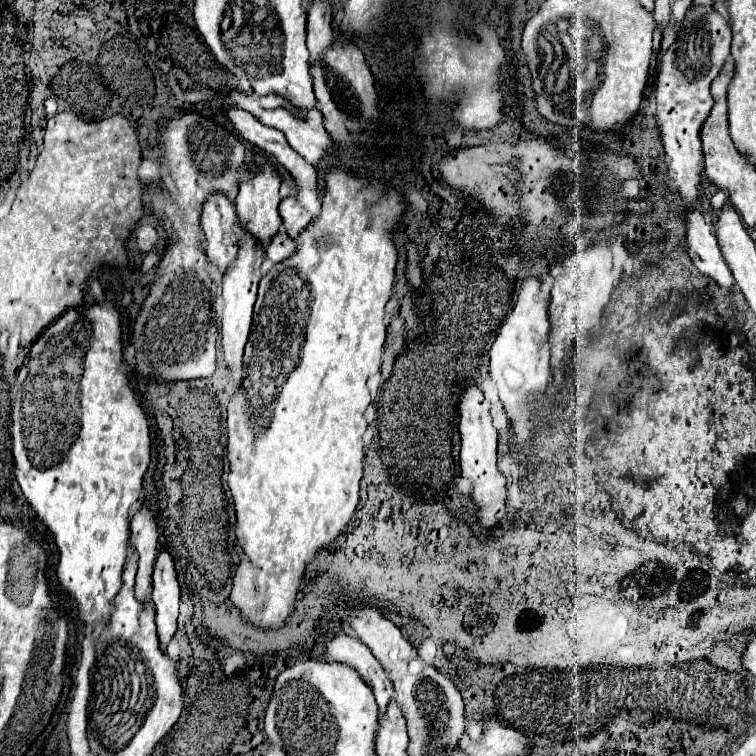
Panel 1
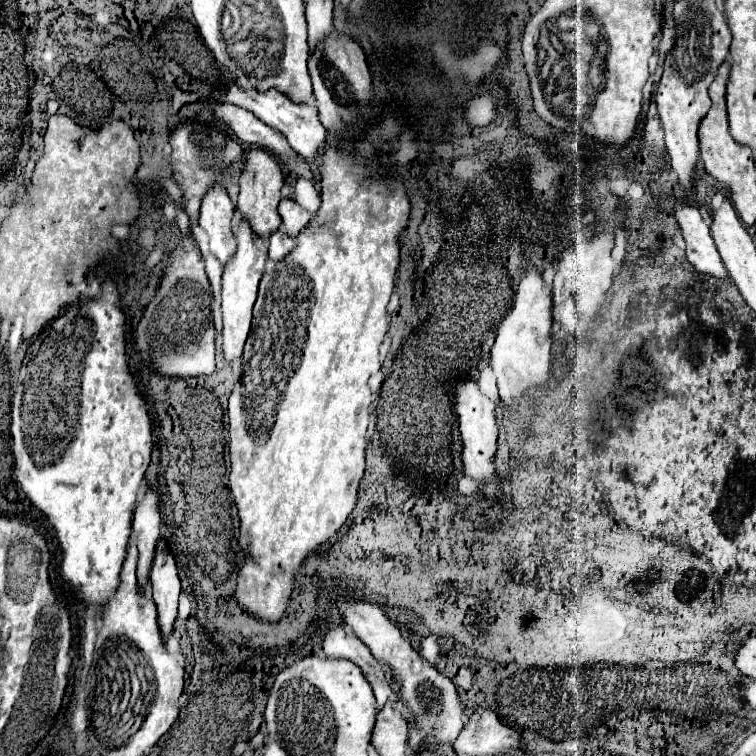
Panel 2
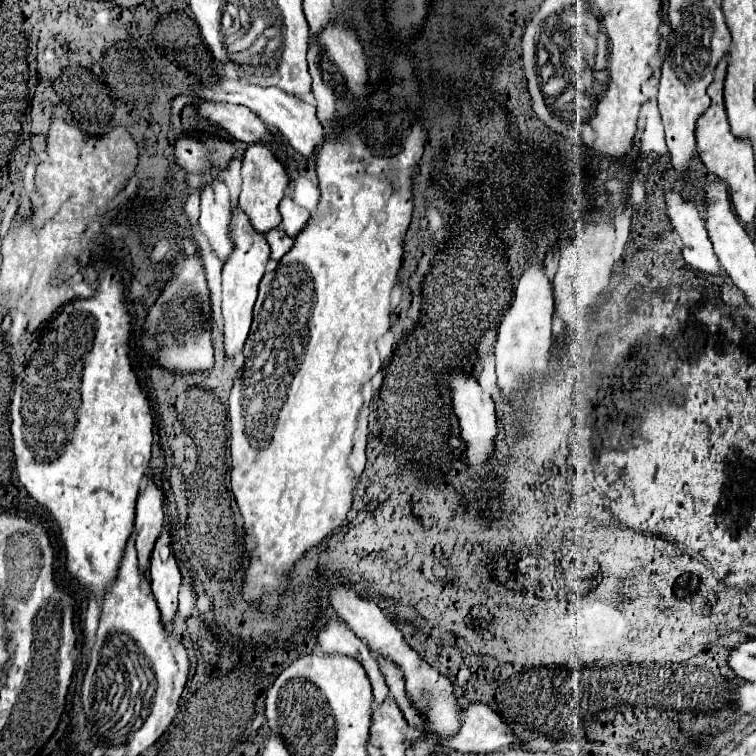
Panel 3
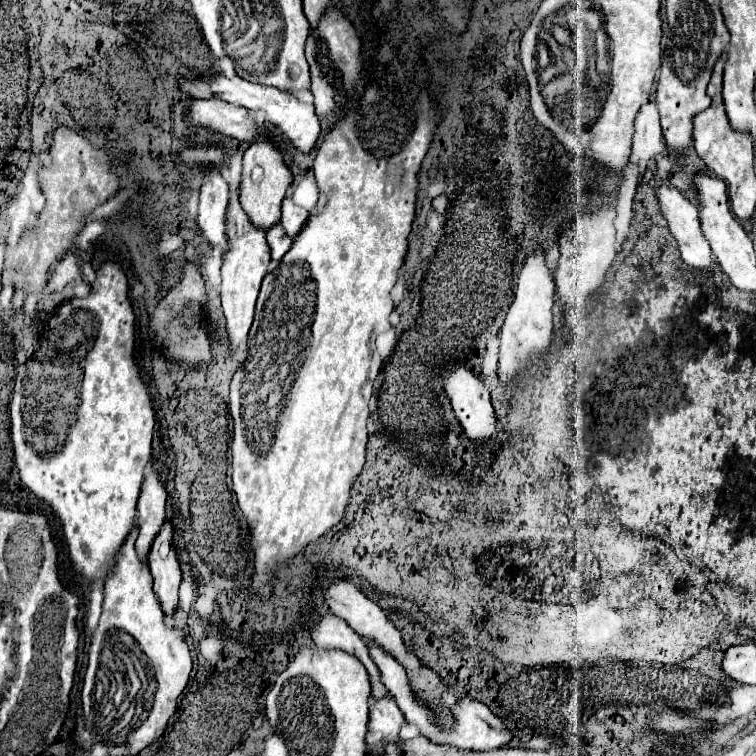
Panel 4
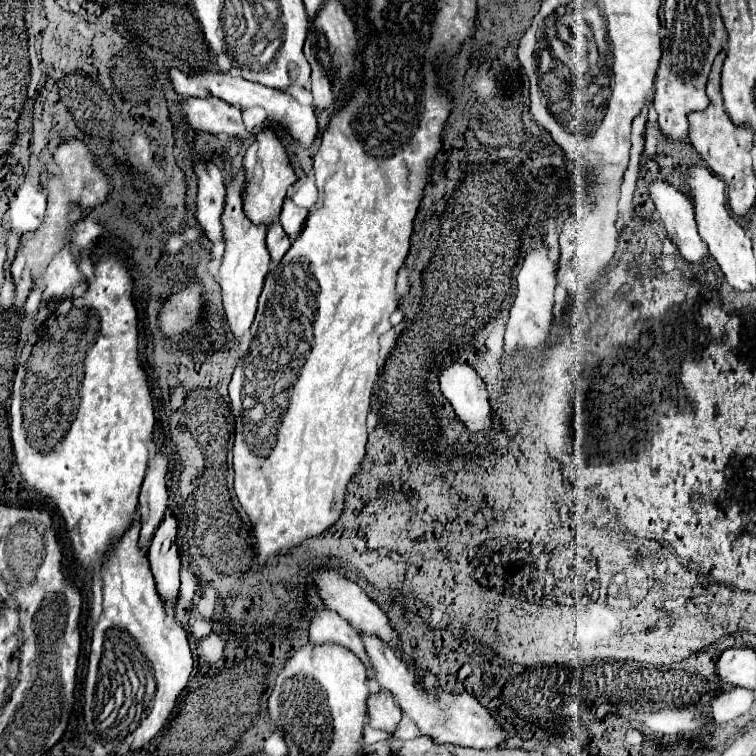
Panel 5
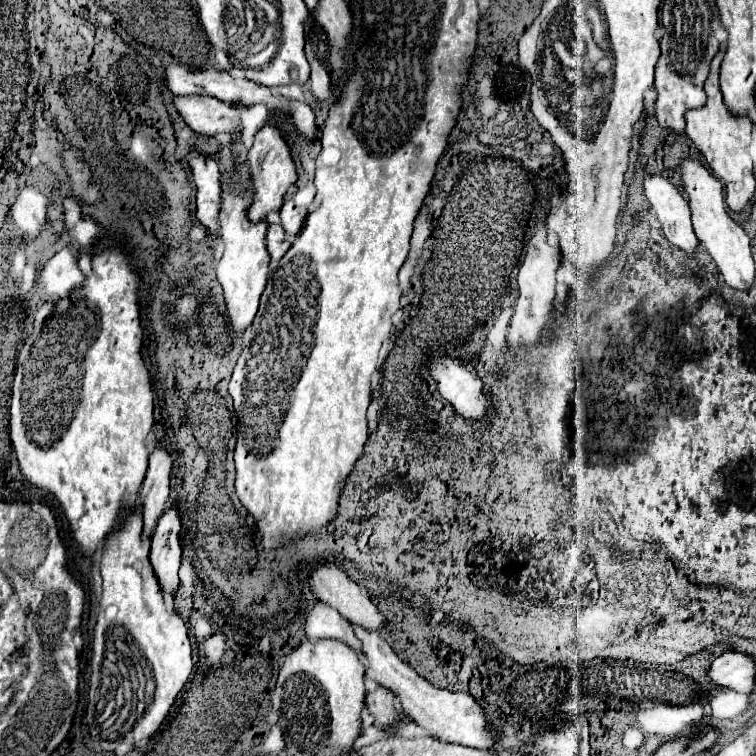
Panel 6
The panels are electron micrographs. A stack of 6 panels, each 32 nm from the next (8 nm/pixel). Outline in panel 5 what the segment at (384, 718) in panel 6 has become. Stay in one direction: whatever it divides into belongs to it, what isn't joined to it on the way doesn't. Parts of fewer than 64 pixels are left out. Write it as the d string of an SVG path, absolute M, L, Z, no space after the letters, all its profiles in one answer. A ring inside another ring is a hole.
M382 690L378 694L370 694L368 716L370 716L370 728L380 730L388 736L396 734L398 724L402 720L402 712L400 712L398 704L394 702L394 696L388 690Z

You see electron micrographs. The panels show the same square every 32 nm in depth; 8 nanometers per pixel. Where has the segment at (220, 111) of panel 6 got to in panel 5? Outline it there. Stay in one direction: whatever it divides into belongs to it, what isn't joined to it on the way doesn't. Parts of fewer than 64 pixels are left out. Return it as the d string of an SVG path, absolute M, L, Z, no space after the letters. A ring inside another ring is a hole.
M186 98L182 104L182 114L192 128L210 134L228 134L234 138L246 136L246 126L242 122L242 108L230 106L218 98Z

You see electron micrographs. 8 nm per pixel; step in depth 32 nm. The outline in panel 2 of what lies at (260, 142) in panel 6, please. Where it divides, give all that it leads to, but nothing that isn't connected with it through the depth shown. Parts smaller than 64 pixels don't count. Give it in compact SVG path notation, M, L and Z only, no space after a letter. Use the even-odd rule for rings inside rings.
M260 148L250 150L250 154L246 156L244 172L240 176L240 194L238 194L236 210L242 214L244 220L248 220L252 232L258 234L260 238L268 238L272 232L278 230L282 222L278 214L278 202L282 200L280 196L282 184L284 184L284 176L278 162L272 158L272 154L266 154Z

